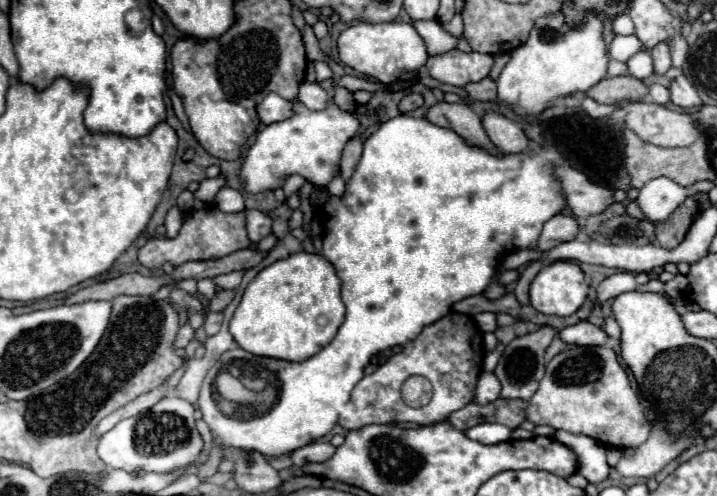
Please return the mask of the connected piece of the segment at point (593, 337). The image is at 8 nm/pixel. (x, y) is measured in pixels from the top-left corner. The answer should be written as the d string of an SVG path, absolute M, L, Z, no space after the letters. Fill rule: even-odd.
M582 320L574 326L560 330L560 338L568 344L578 344L578 346L602 346L608 340L608 334L600 326Z

